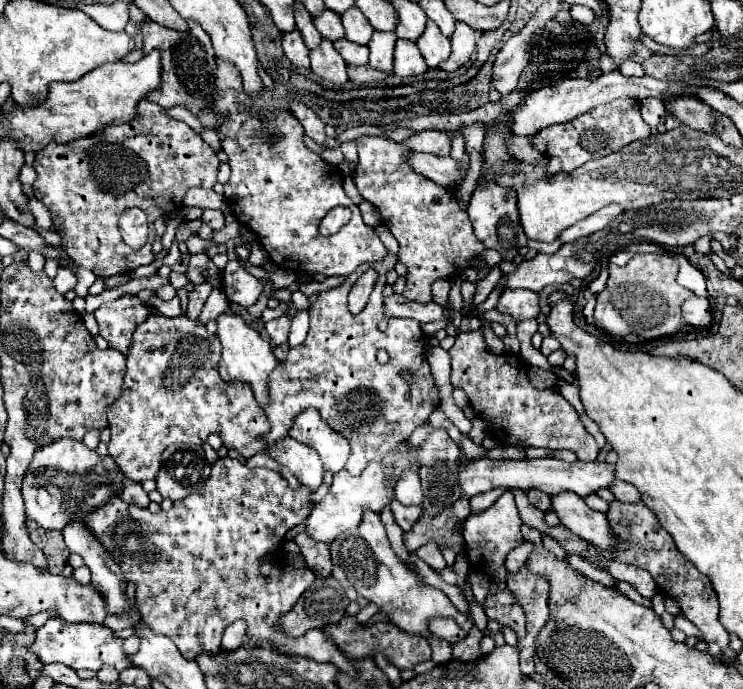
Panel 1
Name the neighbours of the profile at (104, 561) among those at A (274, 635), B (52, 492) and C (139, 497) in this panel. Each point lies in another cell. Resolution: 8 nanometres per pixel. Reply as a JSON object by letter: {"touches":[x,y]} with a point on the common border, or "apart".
{"A":{"touches":[106,551]},"B":{"touches":[71,523]},"C":"apart"}

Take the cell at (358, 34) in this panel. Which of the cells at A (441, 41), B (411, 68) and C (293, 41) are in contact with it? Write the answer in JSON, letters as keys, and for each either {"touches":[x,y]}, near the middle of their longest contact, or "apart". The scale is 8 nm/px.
{"A":"apart","B":"apart","C":"apart"}

